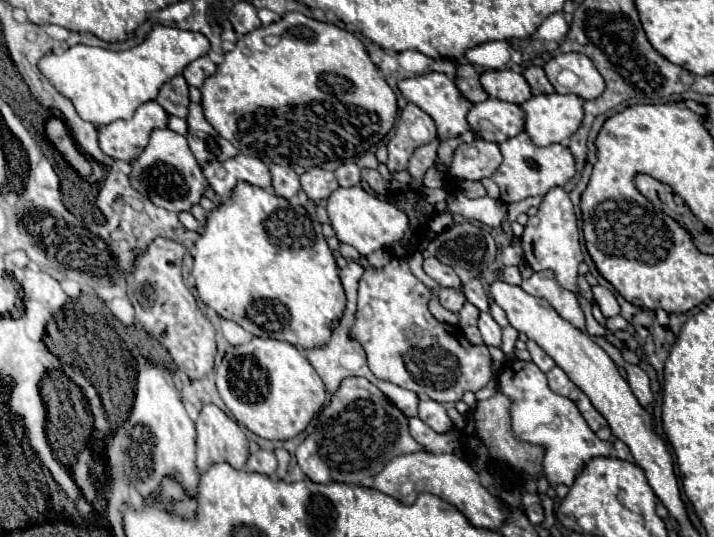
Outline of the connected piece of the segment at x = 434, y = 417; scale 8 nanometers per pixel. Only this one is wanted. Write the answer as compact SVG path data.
M421 400L419 402L419 418L439 434L447 432L447 428L451 426L451 418L447 416L445 406L435 400Z

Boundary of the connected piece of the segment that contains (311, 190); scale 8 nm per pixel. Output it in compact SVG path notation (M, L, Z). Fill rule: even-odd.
M315 166L301 174L301 188L311 200L325 200L333 190L339 188L339 184L333 172Z

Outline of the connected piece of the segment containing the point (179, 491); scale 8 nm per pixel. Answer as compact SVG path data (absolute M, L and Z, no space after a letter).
M165 478L165 480L163 480L163 492L161 492L161 496L163 496L163 498L181 500L181 498L185 496L185 492L183 492L183 488L181 488L181 486L179 486L175 480Z

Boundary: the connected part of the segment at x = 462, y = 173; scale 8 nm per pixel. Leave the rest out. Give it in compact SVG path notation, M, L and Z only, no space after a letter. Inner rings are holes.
M475 138L471 144L461 144L455 148L449 164L449 174L463 180L481 180L485 176L491 176L501 160L503 158L495 142Z

